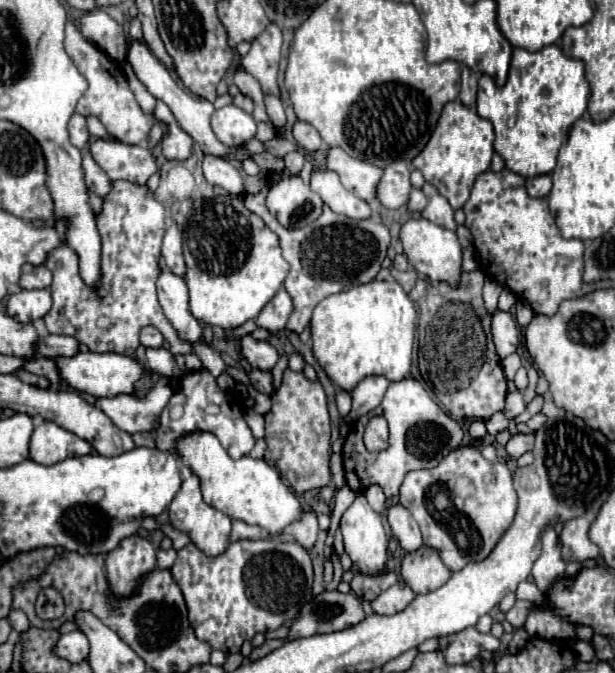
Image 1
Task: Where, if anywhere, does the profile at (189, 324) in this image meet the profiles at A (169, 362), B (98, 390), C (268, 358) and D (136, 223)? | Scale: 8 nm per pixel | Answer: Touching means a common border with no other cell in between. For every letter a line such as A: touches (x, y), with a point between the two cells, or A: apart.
A: apart
B: apart
C: apart
D: touches (164, 312)

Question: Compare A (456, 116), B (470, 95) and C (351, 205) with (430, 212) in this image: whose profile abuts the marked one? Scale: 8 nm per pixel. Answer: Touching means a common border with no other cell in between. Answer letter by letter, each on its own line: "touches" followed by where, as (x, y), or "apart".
A: touches (441, 194)
B: apart
C: apart

